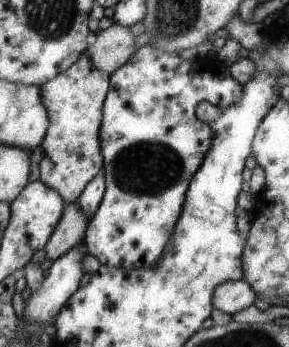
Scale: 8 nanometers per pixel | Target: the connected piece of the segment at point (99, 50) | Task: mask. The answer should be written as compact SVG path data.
M114 22L106 30L96 33L89 56L100 70L112 74L128 63L136 52L135 38L129 27Z

